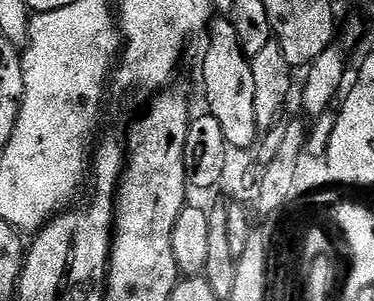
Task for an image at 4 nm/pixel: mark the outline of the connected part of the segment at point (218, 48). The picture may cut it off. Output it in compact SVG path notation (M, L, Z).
M214 18L208 28L208 35L209 48L206 49L205 60L201 63L201 87L205 90L208 114L219 121L226 144L252 148L259 128L255 121L255 77L251 73L250 56L243 53L243 45L239 45L235 25L231 25L228 18Z

